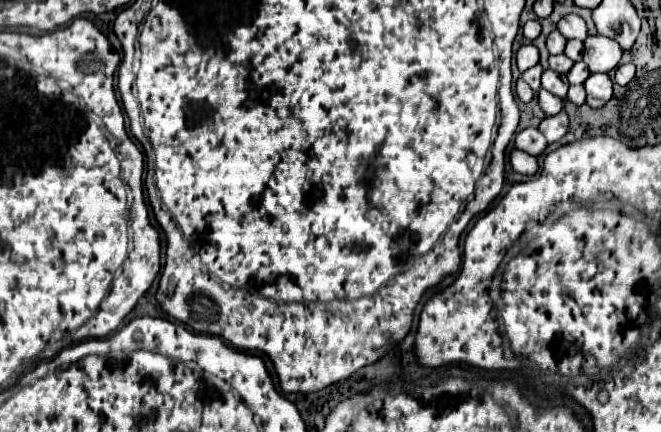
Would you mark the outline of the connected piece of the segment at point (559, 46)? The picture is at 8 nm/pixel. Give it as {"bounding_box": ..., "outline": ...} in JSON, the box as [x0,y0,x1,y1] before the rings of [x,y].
{"bounding_box":[547,31,567,55],"outline":[[[551,31],[549,37],[547,37],[547,49],[549,49],[551,55],[559,55],[559,53],[563,53],[565,43],[567,43],[567,39],[565,39],[559,31]]]}

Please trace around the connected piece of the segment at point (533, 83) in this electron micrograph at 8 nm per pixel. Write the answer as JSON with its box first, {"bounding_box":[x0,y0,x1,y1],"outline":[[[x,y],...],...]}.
{"bounding_box":[521,63,543,91],"outline":[[[537,63],[537,67],[531,67],[531,69],[523,71],[521,77],[529,83],[529,87],[533,87],[533,91],[539,91],[539,87],[541,87],[541,73],[543,73],[543,69],[541,69],[541,65]]]}

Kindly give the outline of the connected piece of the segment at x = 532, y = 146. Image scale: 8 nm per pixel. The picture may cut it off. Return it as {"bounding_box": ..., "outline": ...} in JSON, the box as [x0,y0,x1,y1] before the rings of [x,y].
{"bounding_box":[515,127,547,157],"outline":[[[527,127],[515,135],[515,147],[537,157],[547,149],[547,141],[543,133],[539,133],[535,127]]]}

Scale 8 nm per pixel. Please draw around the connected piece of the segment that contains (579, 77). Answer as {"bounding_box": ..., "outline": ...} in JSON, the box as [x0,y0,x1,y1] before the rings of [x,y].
{"bounding_box":[567,61,589,85],"outline":[[[577,61],[577,63],[571,67],[571,71],[567,73],[567,79],[569,79],[571,85],[583,83],[587,77],[589,77],[589,69],[587,69],[587,65],[585,65],[583,61]]]}

